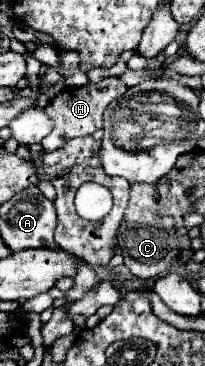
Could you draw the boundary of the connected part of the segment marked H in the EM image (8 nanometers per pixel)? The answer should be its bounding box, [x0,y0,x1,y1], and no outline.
[42,77,126,151]

